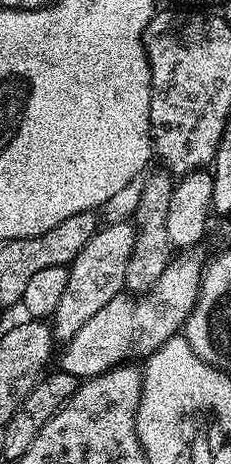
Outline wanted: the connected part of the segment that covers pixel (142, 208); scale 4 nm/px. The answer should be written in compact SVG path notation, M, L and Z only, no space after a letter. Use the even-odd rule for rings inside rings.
M170 172L146 174L147 182L139 189L139 202L135 205L135 242L133 255L129 255L129 267L125 267L125 289L128 294L147 293L161 279L161 271L171 261L173 246L169 243L169 227L165 219L169 216L169 199L173 188L173 177Z

